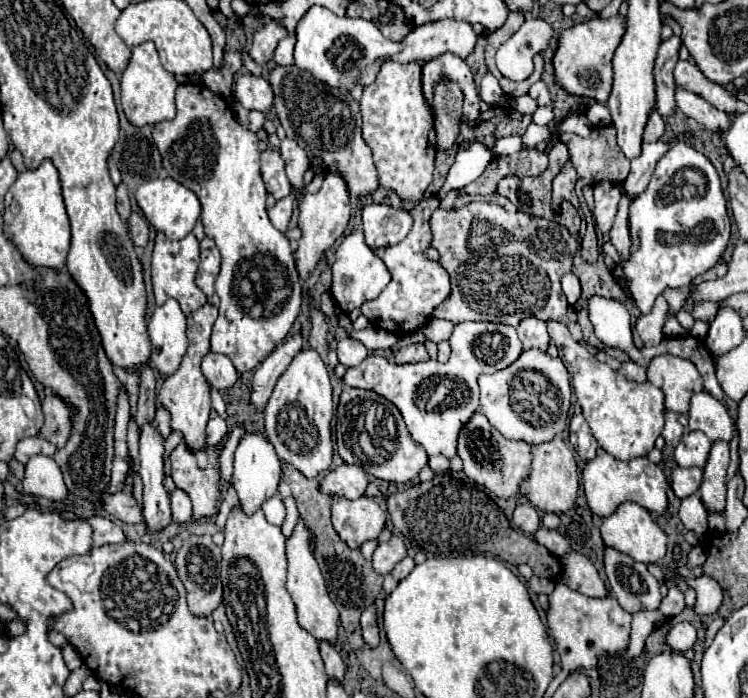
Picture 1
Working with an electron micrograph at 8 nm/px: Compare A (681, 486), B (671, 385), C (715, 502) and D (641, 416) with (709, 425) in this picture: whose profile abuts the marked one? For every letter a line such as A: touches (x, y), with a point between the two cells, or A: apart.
A: apart
B: touches (690, 400)
C: touches (721, 441)
D: apart

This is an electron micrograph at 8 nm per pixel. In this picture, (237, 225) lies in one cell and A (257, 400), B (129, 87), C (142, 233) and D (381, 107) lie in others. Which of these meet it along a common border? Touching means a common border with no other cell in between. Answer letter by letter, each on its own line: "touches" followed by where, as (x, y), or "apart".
A: touches (267, 356)
B: touches (175, 108)
C: apart
D: apart

